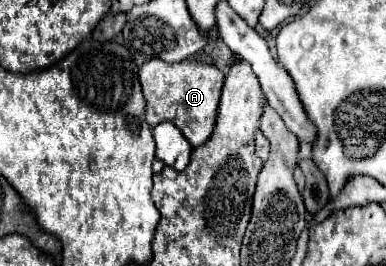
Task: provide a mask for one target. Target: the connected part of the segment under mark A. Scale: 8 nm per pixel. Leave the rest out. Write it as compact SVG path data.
M151 59L141 65L139 79L141 79L143 95L147 99L145 119L151 127L163 121L171 121L181 129L181 133L189 139L193 147L199 147L205 141L209 141L215 129L217 107L225 81L225 73L221 69L209 63L201 63L197 59L185 59L173 65L159 59Z

